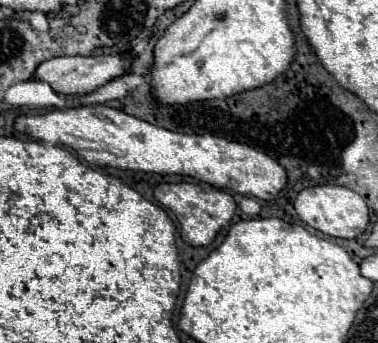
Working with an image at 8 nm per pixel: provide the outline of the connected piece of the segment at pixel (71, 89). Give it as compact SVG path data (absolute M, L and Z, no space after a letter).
M104 54L104 56L58 56L58 58L50 58L46 62L42 62L36 72L34 72L34 80L40 82L48 82L52 86L54 92L58 94L88 94L100 86L104 86L106 82L120 78L126 74L126 68L130 66L132 58L120 58L118 54Z

